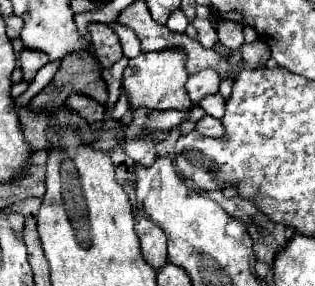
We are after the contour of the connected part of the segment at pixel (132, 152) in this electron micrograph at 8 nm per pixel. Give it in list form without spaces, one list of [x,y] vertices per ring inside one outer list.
[[[148,108],[132,110],[132,120],[126,124],[124,150],[126,154],[144,166],[150,166],[156,158],[154,132],[168,132],[186,120],[186,112],[150,112]]]

